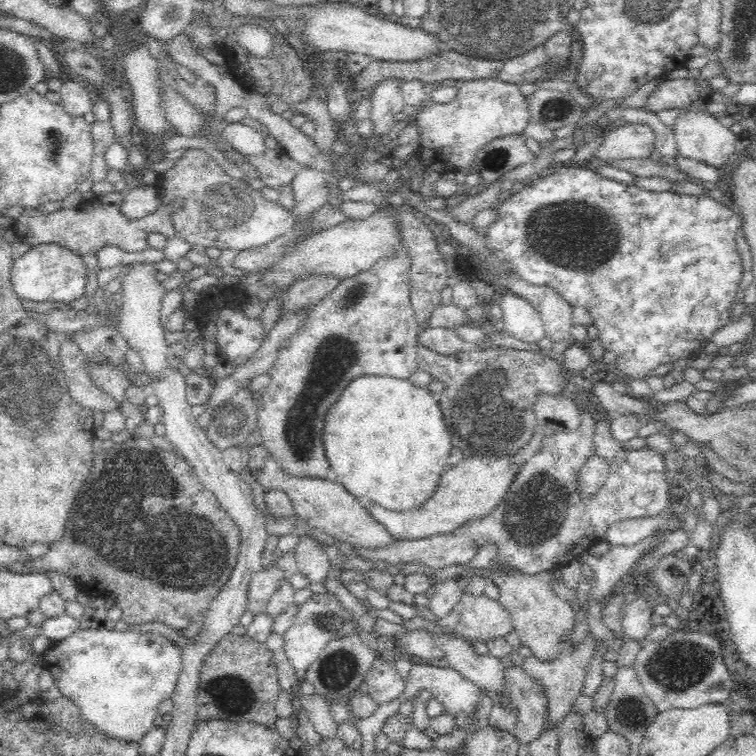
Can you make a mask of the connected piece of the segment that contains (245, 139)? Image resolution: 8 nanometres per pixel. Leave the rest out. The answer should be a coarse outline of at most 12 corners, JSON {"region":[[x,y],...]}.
{"region":[[222,122],[234,150],[256,156],[266,148],[262,134],[242,122]]}

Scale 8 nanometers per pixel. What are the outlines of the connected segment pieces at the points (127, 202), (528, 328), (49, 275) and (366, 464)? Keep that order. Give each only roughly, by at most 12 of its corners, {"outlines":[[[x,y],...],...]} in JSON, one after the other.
{"outlines":[[[132,184],[122,210],[130,218],[144,218],[160,204],[154,186]],[[514,292],[502,296],[502,330],[538,344],[546,338],[540,312]],[[58,244],[14,260],[10,286],[24,300],[70,304],[88,268]],[[356,376],[320,442],[356,500],[408,510],[452,452],[428,388]]]}

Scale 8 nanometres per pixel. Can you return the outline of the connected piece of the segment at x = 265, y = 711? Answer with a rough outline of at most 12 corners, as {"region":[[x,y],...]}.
{"region":[[230,634],[206,660],[196,722],[276,730],[278,668]]}

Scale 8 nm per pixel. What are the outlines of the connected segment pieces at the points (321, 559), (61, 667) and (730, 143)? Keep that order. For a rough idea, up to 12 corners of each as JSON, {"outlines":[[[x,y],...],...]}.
{"outlines":[[[304,536],[294,548],[298,572],[326,582],[334,568],[324,544]],[[78,630],[42,666],[104,736],[138,744],[182,668],[160,634]],[[682,112],[676,150],[716,170],[742,138],[708,112]]]}

